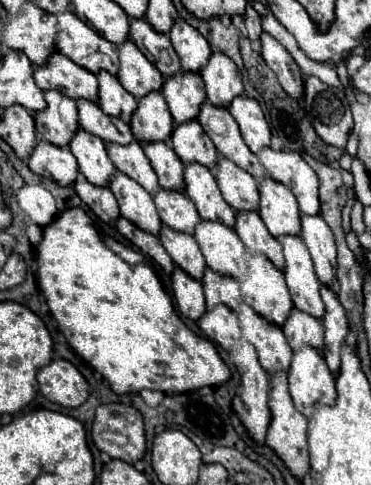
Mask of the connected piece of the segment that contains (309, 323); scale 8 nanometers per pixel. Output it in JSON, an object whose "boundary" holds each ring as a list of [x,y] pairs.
{"boundary":[[[292,308],[292,314],[284,322],[282,330],[284,330],[284,336],[286,336],[288,344],[292,346],[292,350],[298,350],[304,344],[314,346],[316,350],[322,350],[322,346],[324,346],[322,322],[298,308]]]}

